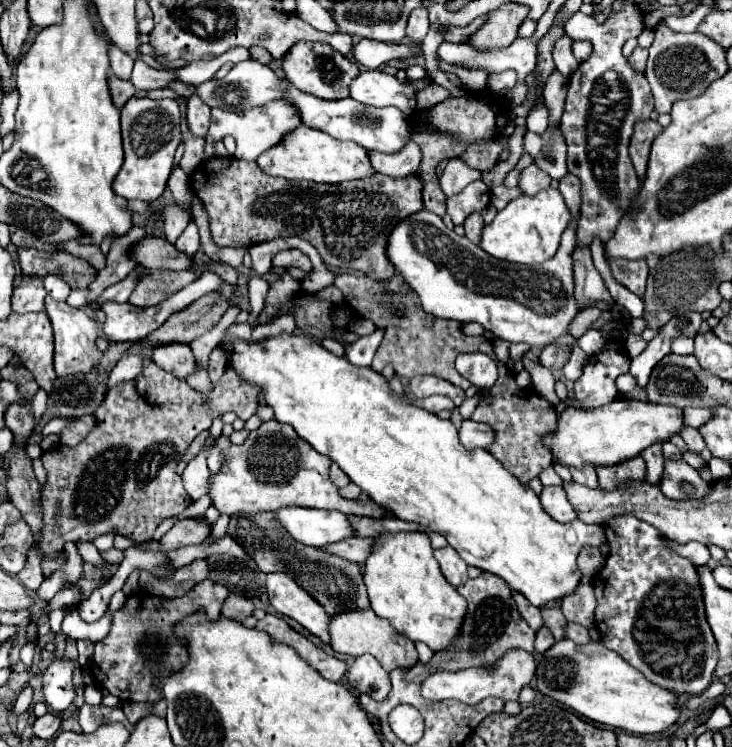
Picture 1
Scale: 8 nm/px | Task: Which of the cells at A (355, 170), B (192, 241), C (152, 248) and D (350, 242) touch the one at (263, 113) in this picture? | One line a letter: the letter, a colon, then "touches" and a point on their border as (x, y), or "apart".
A: touches (277, 141)
B: apart
C: apart
D: touches (243, 160)

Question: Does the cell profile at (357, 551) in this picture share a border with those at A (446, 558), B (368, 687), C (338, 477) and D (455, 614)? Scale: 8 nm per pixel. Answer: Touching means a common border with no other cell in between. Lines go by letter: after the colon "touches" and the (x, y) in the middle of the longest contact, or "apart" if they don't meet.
A: apart
B: apart
C: apart
D: touches (369, 551)

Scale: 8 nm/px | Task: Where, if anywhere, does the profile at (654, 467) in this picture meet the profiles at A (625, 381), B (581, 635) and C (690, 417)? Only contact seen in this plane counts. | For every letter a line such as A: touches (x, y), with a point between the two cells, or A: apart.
A: apart
B: apart
C: apart

